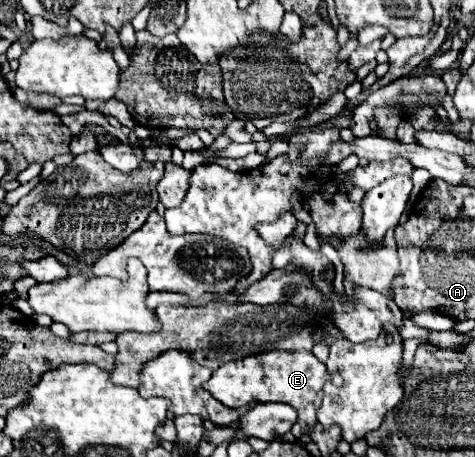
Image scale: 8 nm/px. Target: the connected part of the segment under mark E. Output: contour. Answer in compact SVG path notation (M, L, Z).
M266 351L260 355L250 355L246 359L236 359L222 365L212 377L204 383L204 389L210 391L226 407L246 407L252 403L288 403L298 411L298 417L306 425L316 423L316 409L324 397L324 383L328 379L326 365L320 363L310 351Z

